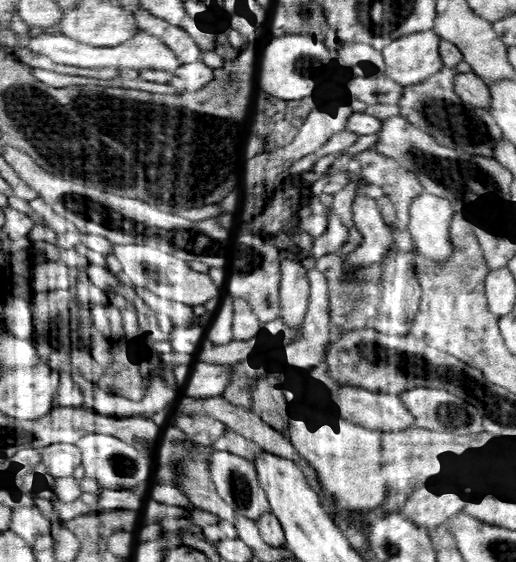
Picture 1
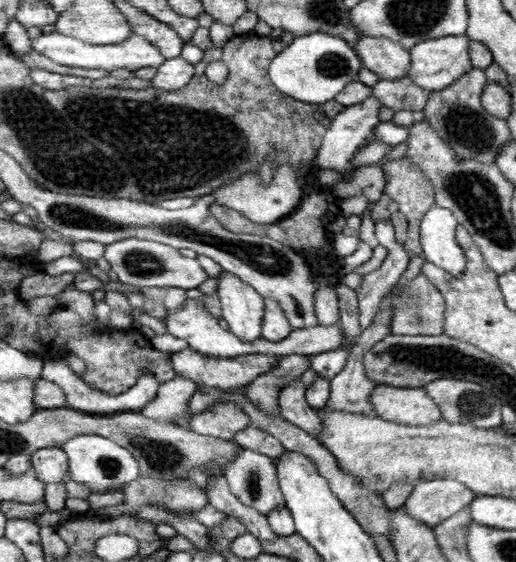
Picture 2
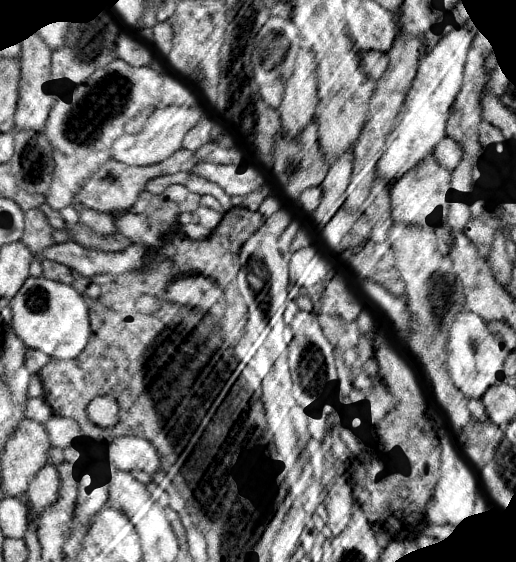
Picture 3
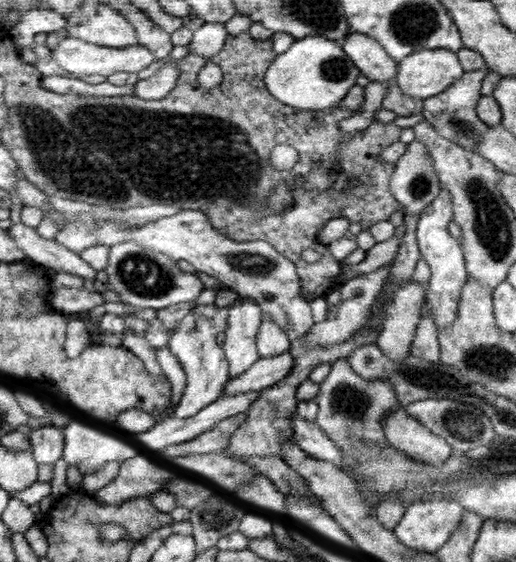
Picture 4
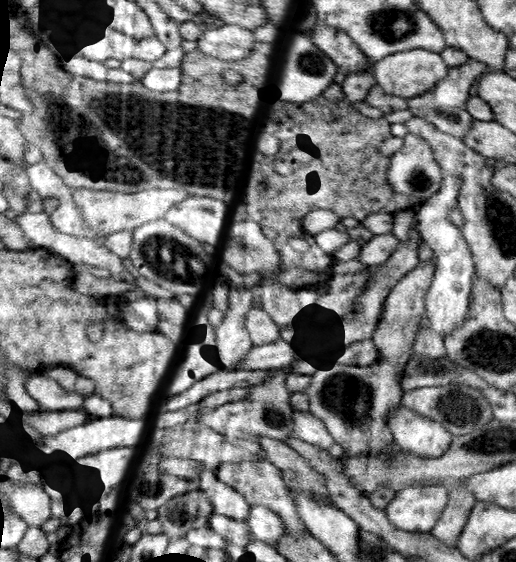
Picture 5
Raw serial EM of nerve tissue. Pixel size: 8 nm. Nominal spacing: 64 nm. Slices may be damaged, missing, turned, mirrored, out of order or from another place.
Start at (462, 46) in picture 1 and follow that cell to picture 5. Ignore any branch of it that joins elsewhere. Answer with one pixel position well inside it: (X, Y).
(461, 18)

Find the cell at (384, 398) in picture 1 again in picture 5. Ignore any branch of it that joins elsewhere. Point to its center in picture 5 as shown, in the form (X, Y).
(416, 434)

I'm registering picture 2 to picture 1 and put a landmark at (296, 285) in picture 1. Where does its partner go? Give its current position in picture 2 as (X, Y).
(329, 299)

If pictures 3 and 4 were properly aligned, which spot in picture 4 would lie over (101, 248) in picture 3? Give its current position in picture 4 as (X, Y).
(355, 146)

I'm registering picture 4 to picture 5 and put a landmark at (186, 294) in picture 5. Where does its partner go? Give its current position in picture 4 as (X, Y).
(155, 308)

